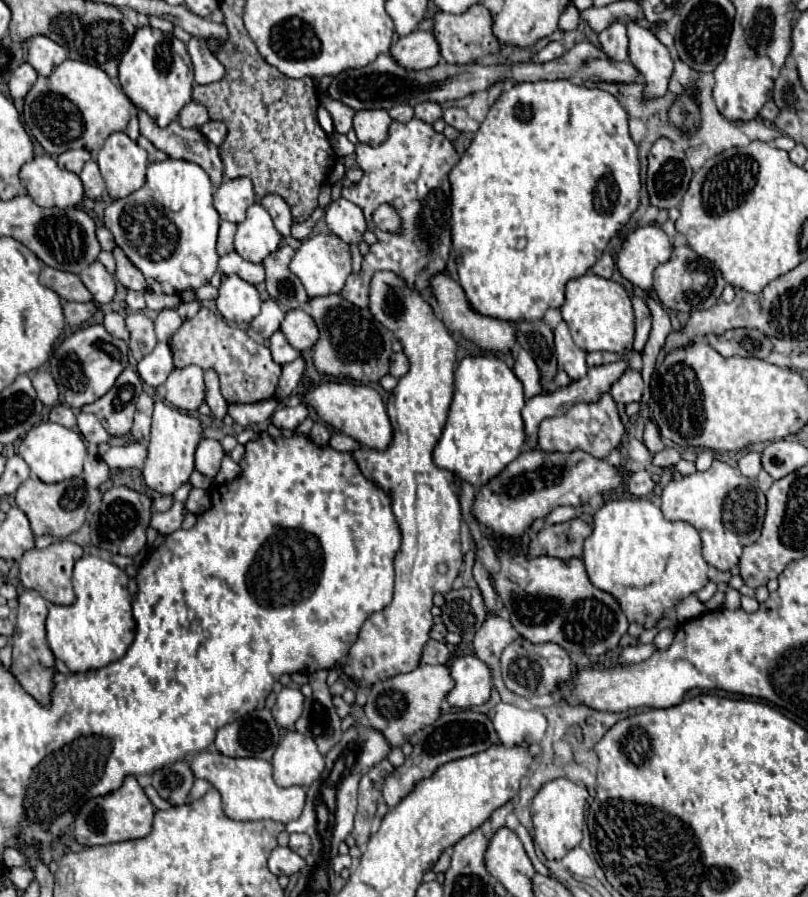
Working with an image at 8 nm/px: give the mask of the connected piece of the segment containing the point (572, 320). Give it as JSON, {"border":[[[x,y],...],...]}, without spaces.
{"border":[[[584,274],[566,284],[566,302],[562,304],[562,318],[568,324],[576,346],[586,352],[608,350],[622,352],[632,346],[634,340],[634,310],[628,292],[622,284],[614,280],[606,280],[598,274]]]}

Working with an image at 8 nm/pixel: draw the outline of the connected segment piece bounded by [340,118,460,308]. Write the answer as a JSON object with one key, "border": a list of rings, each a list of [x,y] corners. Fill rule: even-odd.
{"border":[[[412,118],[410,122],[394,120],[390,124],[388,138],[378,146],[356,146],[356,162],[364,170],[364,176],[358,184],[344,188],[342,196],[362,206],[366,224],[378,240],[364,256],[360,272],[348,276],[340,292],[342,298],[354,302],[360,308],[368,308],[370,280],[380,270],[390,270],[398,274],[400,278],[404,278],[408,288],[414,288],[422,298],[428,298],[428,294],[432,292],[432,278],[440,272],[446,272],[446,262],[452,256],[448,174],[458,158],[460,156],[456,154],[452,142],[420,118]],[[384,202],[390,204],[402,220],[402,230],[398,234],[380,230],[372,220],[372,212]]]}

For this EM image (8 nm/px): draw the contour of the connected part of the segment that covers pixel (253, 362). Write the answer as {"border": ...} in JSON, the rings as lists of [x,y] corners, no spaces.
{"border":[[[202,306],[194,318],[182,322],[182,326],[168,344],[174,354],[176,368],[196,364],[204,372],[214,370],[220,378],[220,392],[228,404],[254,404],[274,398],[282,370],[280,364],[272,360],[272,354],[264,344],[248,338],[242,328],[224,322],[218,312]]]}

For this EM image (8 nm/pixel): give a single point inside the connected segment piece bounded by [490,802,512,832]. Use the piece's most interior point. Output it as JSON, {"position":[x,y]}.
{"position":[497,819]}

